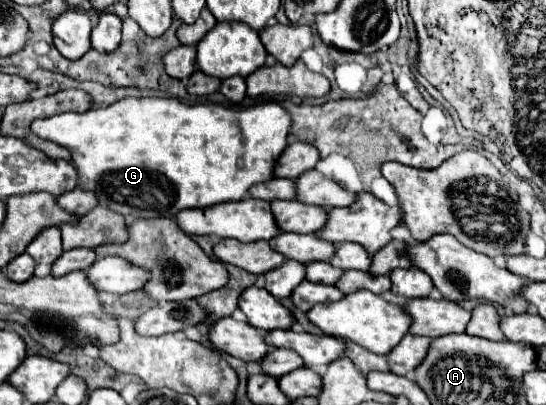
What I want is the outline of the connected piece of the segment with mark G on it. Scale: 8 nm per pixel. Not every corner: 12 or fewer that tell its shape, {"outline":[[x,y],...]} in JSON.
{"outline":[[122,99],[32,123],[120,215],[270,181],[290,113]]}

